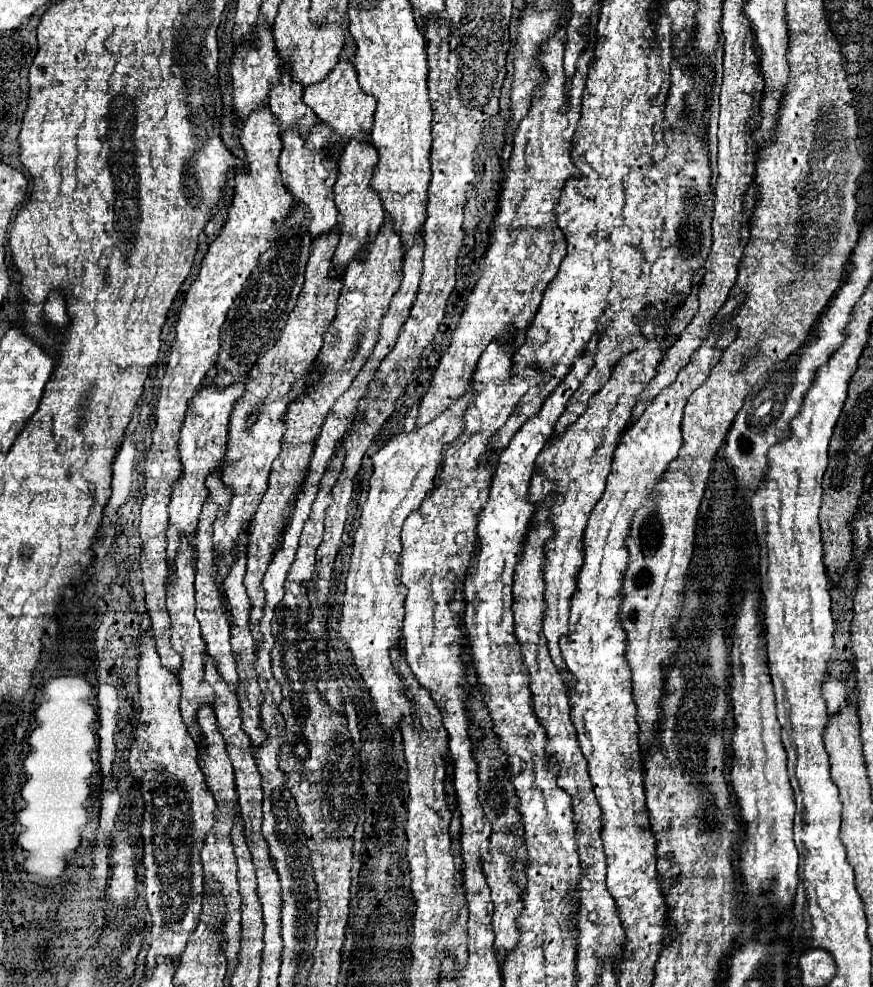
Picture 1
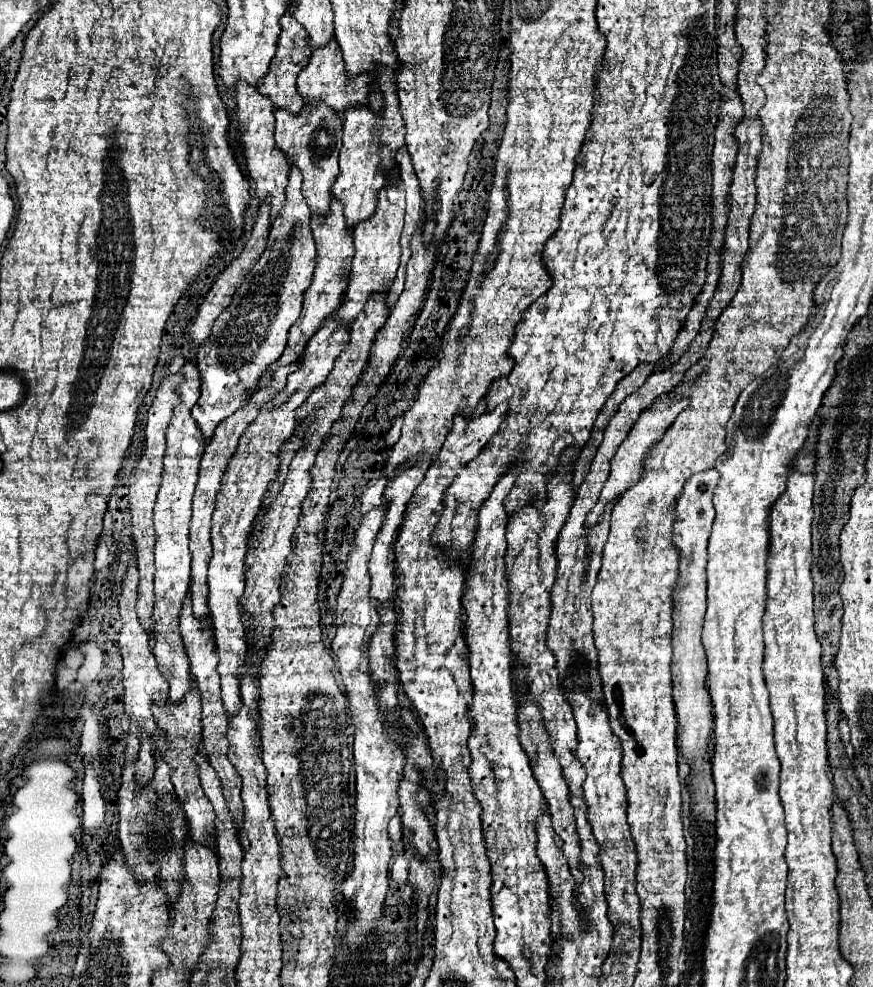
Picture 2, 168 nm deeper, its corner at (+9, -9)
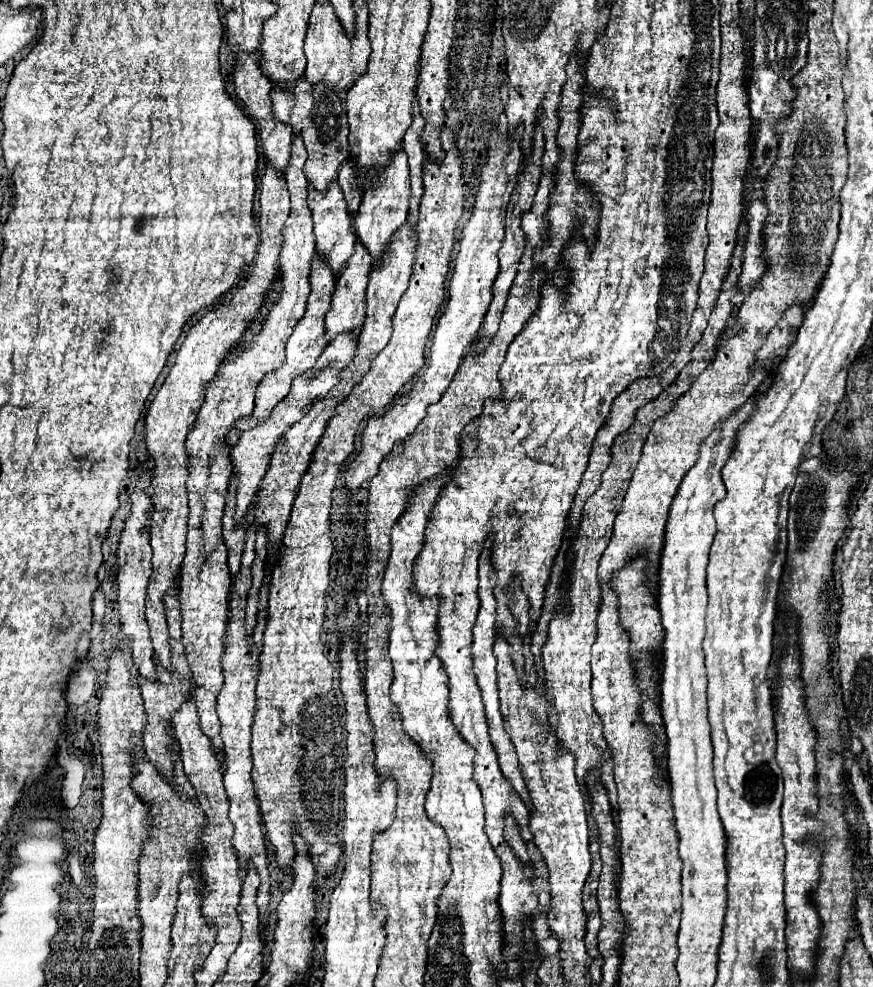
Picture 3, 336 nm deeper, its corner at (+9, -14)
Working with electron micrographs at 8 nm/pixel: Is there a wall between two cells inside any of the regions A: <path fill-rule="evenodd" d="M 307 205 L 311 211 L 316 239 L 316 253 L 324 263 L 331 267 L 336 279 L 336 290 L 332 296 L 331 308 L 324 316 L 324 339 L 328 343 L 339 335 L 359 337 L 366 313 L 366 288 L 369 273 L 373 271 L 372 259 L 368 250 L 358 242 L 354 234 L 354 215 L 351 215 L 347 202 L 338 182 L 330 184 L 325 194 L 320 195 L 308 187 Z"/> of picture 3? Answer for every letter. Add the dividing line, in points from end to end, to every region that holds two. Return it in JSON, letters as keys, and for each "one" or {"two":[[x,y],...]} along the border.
{"A":{"two":[[357,240],[353,253],[339,272],[337,279]]}}

